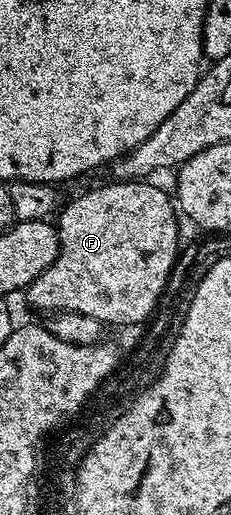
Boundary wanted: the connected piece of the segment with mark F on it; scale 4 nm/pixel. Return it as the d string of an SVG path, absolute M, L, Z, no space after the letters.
M110 180L107 186L98 186L72 199L67 206L65 203L61 207L56 218L56 260L28 287L24 297L38 310L80 312L84 316L96 316L103 324L134 326L137 322L145 323L167 293L170 273L178 258L177 217L171 195L152 188L145 180Z

